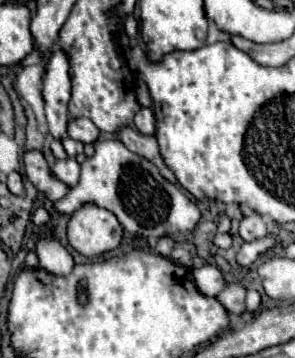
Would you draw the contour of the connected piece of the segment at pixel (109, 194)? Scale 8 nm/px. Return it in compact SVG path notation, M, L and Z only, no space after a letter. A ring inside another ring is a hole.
M98 139L94 147L96 153L82 163L78 185L70 187L66 197L54 203L54 211L66 215L74 213L84 203L96 203L112 211L120 225L134 235L164 237L180 231L194 231L200 219L196 203L178 185L166 181L152 161L124 149L116 139Z

